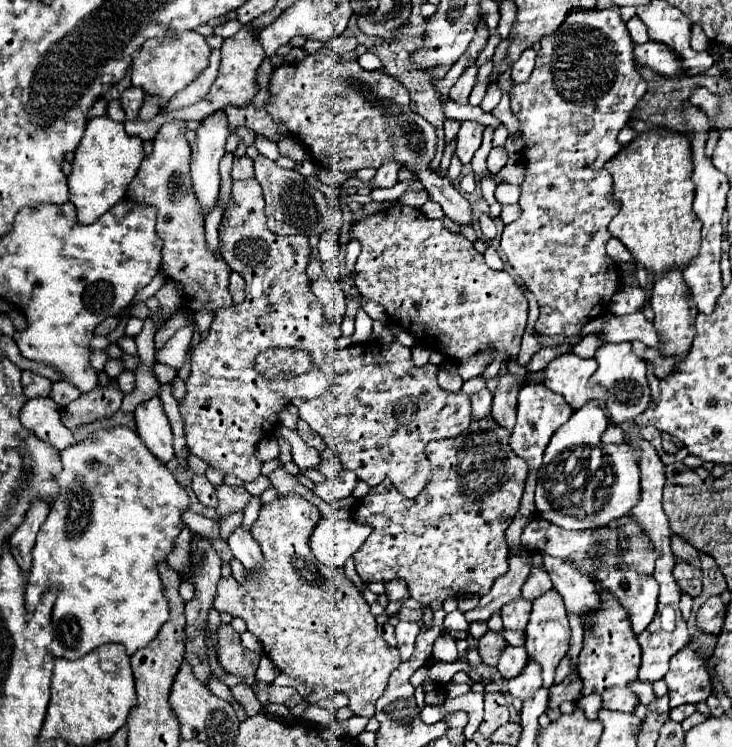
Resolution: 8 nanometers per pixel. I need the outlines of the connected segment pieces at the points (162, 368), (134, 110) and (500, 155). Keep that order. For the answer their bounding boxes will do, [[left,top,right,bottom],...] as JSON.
[[152,363,174,385],[120,87,144,119],[488,147,508,173]]

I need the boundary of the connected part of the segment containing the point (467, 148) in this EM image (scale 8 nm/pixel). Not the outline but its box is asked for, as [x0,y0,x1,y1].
[456,121,484,165]

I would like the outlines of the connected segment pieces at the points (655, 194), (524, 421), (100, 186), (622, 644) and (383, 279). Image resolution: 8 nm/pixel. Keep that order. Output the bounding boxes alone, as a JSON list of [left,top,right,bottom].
[[606,129,702,275],[510,385,572,469],[68,115,142,225],[578,585,640,713],[350,203,528,365]]

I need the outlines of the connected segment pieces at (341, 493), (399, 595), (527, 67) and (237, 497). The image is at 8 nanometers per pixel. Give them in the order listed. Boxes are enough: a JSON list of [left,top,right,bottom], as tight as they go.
[[314,469,358,503],[386,579,408,601],[512,49,536,83],[216,483,250,515]]

